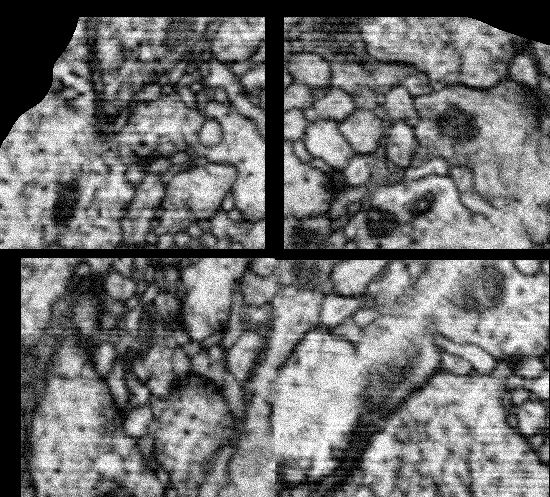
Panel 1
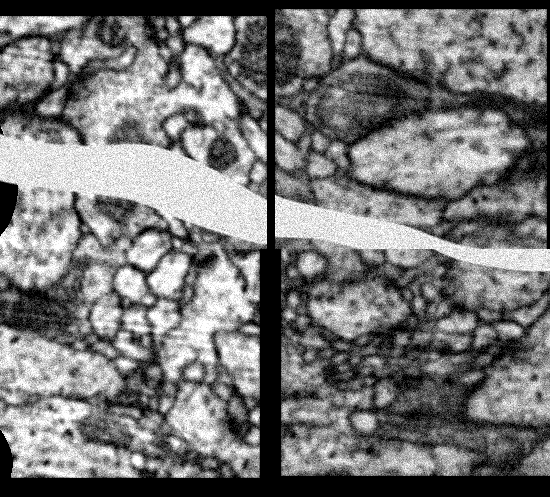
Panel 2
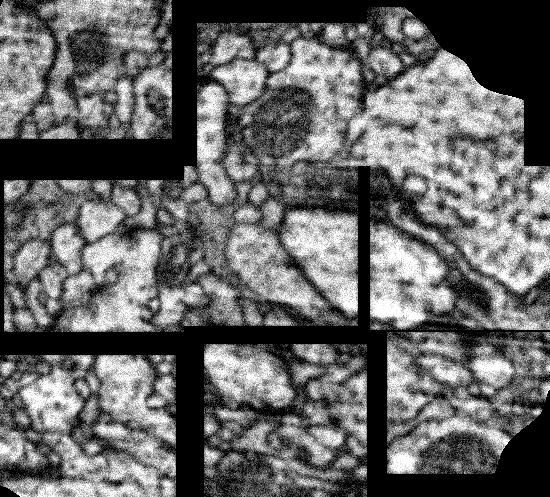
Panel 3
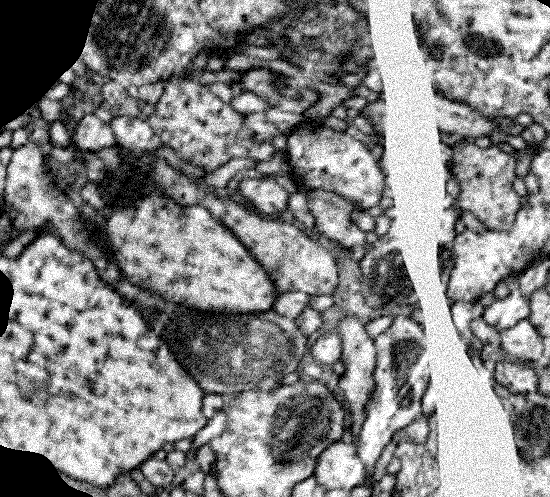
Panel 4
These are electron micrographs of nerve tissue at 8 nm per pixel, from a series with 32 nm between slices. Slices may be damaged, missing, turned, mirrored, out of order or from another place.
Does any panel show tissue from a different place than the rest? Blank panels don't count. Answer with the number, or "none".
none

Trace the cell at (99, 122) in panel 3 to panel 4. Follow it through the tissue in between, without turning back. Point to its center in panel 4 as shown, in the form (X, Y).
(516, 377)

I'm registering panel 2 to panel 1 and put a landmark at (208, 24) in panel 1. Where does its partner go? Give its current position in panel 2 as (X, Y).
(90, 406)

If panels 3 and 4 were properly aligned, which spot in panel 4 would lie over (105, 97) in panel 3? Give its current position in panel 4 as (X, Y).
(505, 390)

